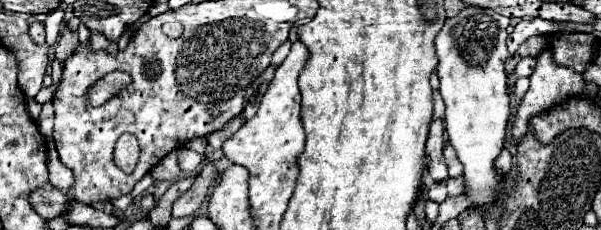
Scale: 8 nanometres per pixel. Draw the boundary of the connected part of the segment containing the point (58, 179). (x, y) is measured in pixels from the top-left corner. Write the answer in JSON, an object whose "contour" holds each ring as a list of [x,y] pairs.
{"contour":[[[55,143],[47,145],[47,165],[49,165],[49,181],[53,183],[53,187],[67,193],[69,187],[73,185],[73,173],[59,161]]]}

